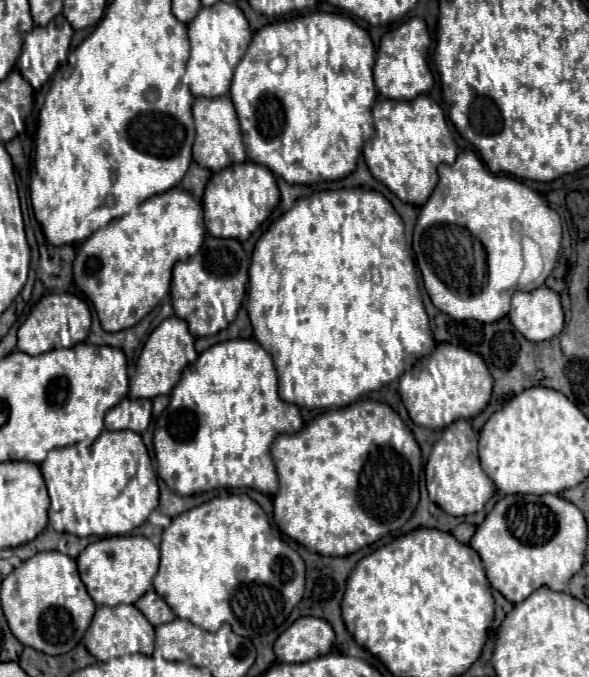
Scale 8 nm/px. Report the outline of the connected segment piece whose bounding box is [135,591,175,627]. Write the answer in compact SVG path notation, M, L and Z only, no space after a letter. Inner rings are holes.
M147 591L135 605L137 605L137 609L141 609L141 613L147 617L147 621L153 627L175 619L175 613L171 611L171 607L155 591Z

